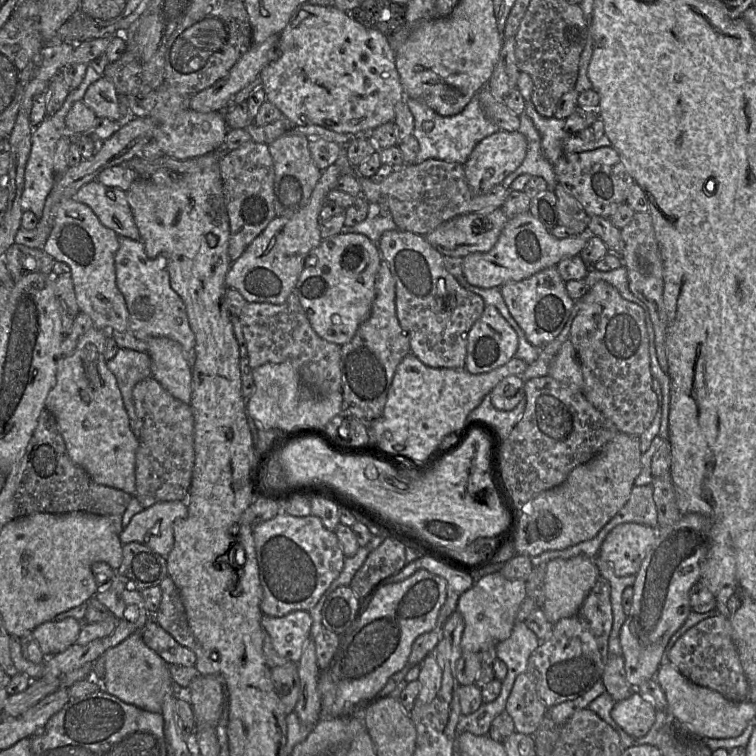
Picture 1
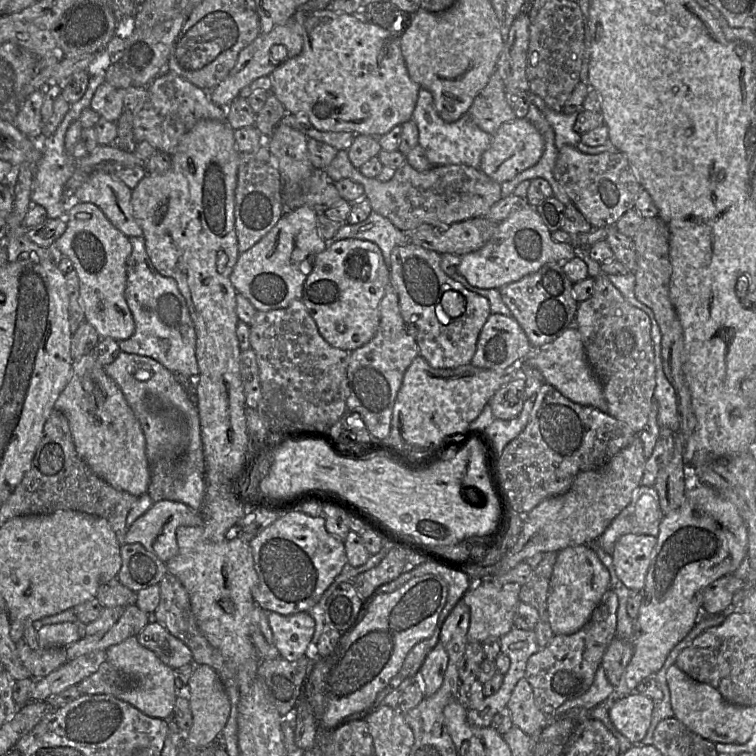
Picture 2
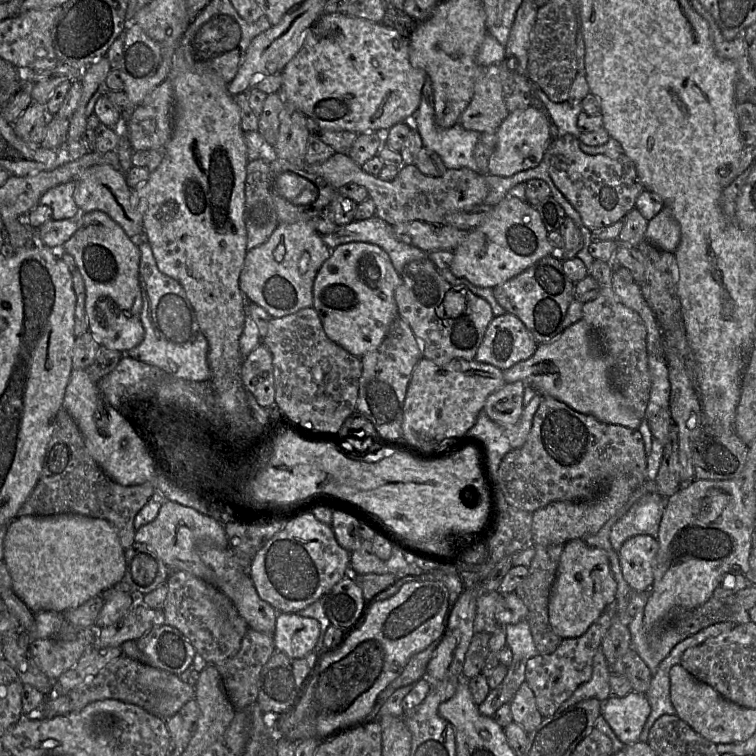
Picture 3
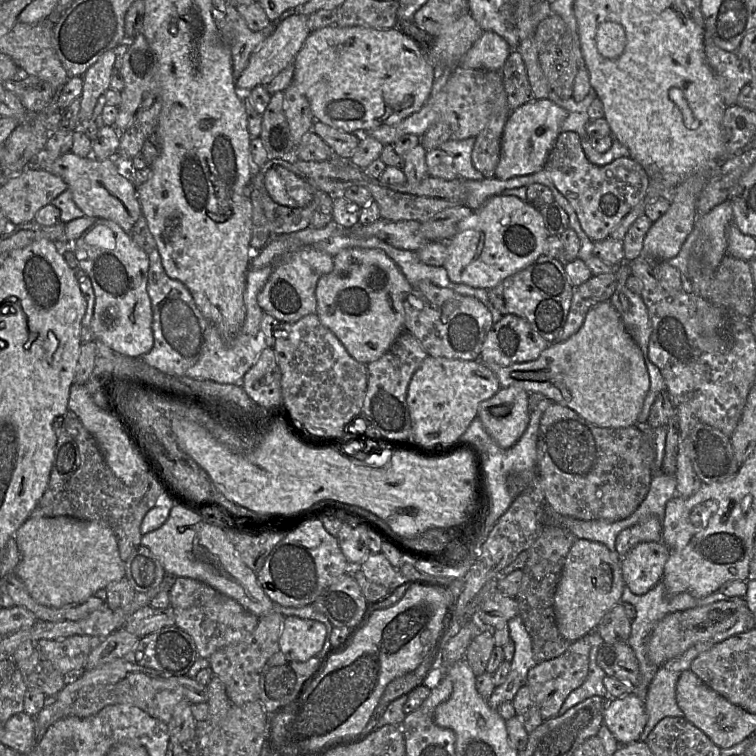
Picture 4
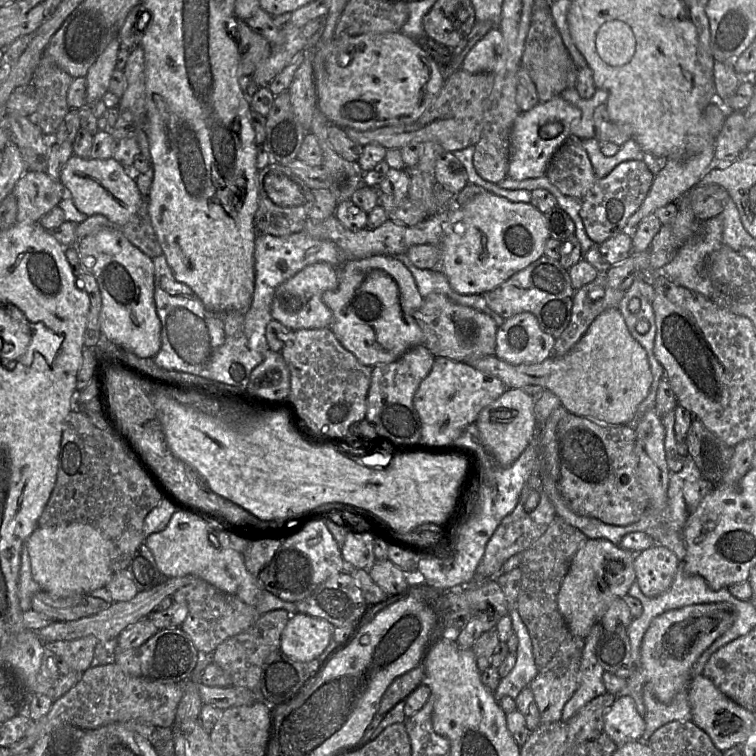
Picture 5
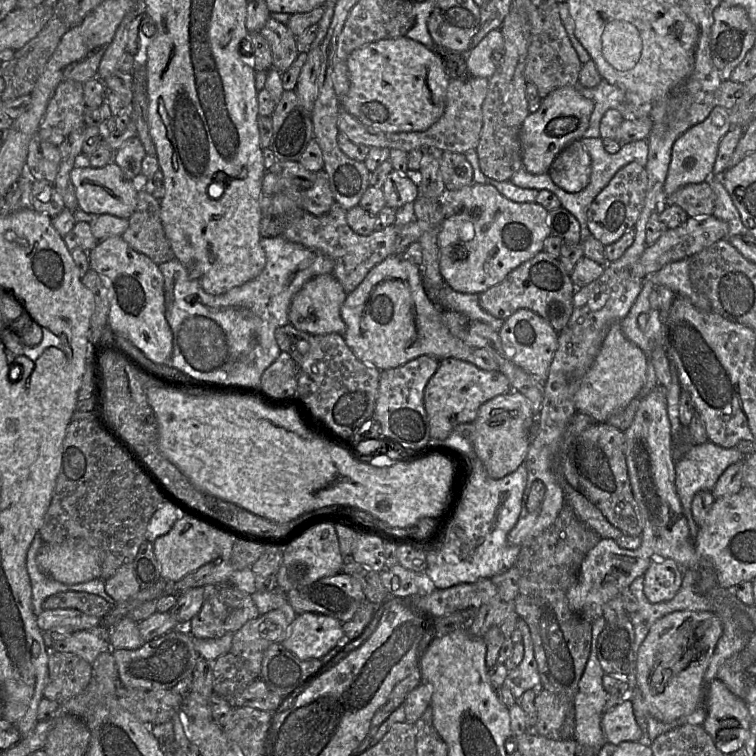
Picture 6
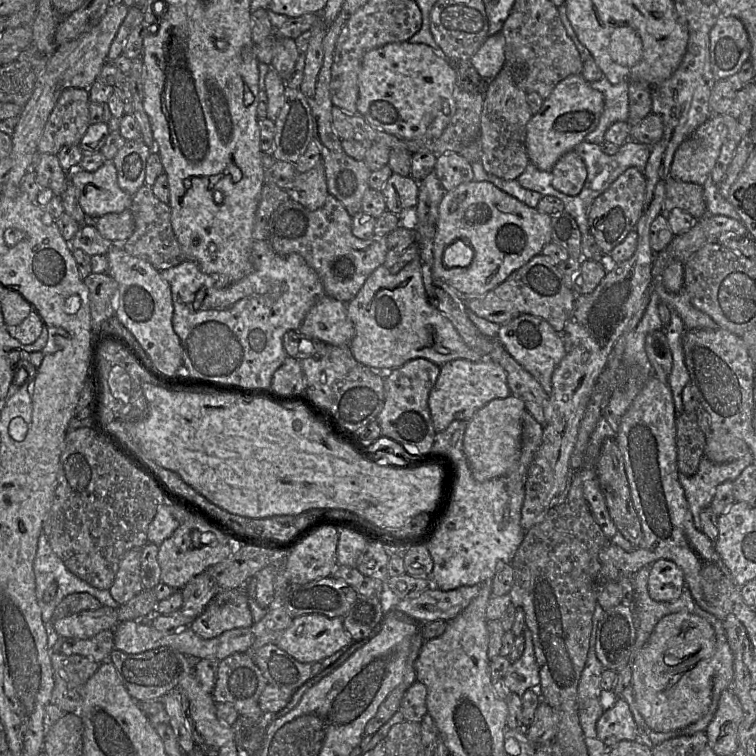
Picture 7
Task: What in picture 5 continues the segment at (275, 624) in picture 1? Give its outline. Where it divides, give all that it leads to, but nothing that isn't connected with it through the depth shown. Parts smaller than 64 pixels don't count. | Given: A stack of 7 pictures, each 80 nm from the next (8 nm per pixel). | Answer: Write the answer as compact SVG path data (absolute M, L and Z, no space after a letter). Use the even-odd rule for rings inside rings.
M303 613L291 614L281 633L279 649L296 661L318 658L333 639L335 626Z

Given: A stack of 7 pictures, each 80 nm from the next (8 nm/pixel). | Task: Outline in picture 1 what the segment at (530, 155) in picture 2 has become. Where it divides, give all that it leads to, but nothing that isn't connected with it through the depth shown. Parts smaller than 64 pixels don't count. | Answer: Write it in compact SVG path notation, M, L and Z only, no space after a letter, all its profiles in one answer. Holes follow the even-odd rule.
M499 130L481 140L463 164L466 179L477 193L486 193L513 173L523 162L527 152L527 141L519 131Z

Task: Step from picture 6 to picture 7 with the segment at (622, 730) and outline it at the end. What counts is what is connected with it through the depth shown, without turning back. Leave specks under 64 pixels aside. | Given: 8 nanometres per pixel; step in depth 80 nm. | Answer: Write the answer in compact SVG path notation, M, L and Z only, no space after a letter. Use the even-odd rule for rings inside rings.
M617 698L613 705L604 711L597 722L596 733L608 748L623 740L639 740L638 727L625 700Z

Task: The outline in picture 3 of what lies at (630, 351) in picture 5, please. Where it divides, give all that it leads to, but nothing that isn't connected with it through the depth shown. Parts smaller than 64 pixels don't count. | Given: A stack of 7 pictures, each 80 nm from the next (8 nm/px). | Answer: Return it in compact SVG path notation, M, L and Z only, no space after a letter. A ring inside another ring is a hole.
M582 319L566 328L554 341L539 345L535 354L529 359L504 370L503 377L506 384L521 381L525 388L527 386L532 387L537 390L538 394L551 396L573 410L591 415L603 423L621 425L631 429L639 429L641 425L642 420L629 407L629 403L615 386L609 357L594 339L590 326Z

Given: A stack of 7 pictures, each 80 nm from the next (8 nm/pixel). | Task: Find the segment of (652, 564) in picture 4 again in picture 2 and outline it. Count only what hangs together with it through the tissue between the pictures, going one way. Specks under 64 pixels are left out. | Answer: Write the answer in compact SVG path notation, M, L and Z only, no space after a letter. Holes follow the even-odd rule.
M626 534L616 542L611 554L618 578L627 588L642 591L657 537Z

